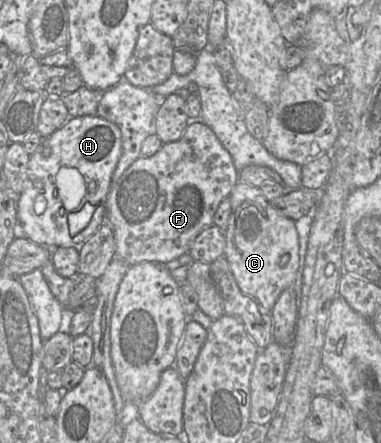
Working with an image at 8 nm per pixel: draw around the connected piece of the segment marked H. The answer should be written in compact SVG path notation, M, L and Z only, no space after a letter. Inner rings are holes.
M97 115L70 117L60 128L43 138L30 155L25 187L17 199L17 216L22 234L38 245L48 248L82 245L105 222L105 203L112 184L112 174L122 151L119 127ZM63 166L76 168L85 179L86 194L80 204L70 212L64 208L57 192L56 175Z

